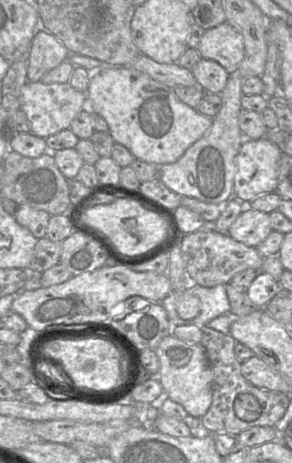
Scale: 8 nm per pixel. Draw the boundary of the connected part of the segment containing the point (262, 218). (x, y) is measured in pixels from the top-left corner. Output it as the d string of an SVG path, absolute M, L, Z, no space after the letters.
M245 206L228 230L228 235L247 246L256 247L273 231L270 213Z

